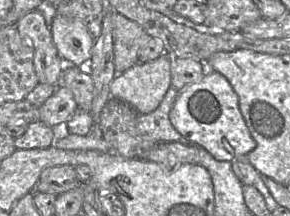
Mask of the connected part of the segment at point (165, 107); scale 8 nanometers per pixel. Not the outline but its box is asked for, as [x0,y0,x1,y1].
[139,86,189,144]

